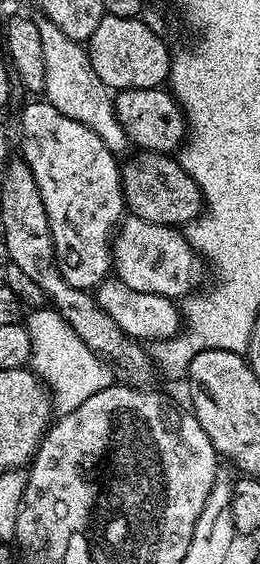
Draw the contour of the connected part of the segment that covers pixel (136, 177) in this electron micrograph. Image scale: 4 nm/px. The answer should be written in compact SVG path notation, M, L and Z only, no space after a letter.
M140 151L133 159L123 160L120 180L124 190L124 204L135 218L154 221L177 229L194 222L204 210L204 195L194 177L182 169L179 158L158 151Z

